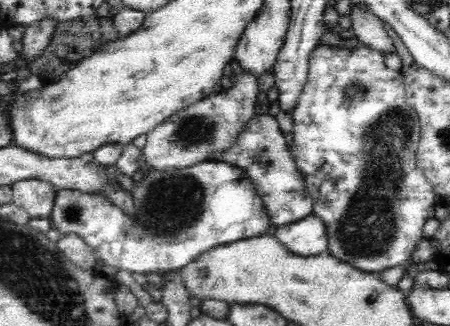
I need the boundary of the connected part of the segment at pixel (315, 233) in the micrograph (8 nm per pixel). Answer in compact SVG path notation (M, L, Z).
M313 212L297 222L276 227L274 235L299 255L318 255L328 250L326 224Z

